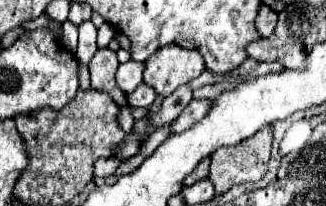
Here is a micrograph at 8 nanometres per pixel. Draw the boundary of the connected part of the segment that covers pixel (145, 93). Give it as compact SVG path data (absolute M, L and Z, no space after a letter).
M140 84L132 94L126 96L130 106L138 106L138 108L150 108L156 100L156 92L154 88L150 88L148 84Z

